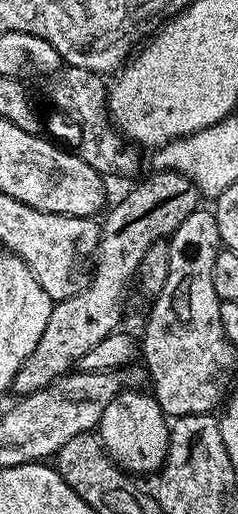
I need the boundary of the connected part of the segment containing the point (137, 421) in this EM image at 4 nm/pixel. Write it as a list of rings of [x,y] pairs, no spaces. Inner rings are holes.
[[[121,392],[110,404],[106,404],[104,415],[100,417],[98,437],[113,462],[121,470],[133,475],[155,475],[164,464],[168,454],[169,419],[163,408],[156,403],[151,393]]]

